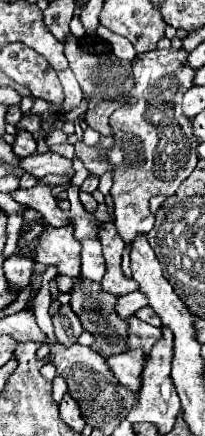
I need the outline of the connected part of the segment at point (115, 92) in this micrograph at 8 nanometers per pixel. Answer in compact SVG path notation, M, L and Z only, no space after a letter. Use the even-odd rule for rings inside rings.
M69 37L65 43L65 57L69 61L69 67L73 69L85 97L87 97L87 113L85 121L91 129L99 131L101 135L113 135L113 129L109 127L109 115L117 107L125 105L125 99L129 97L129 91L133 89L133 61L119 59L115 55L91 55L79 49L77 39Z

